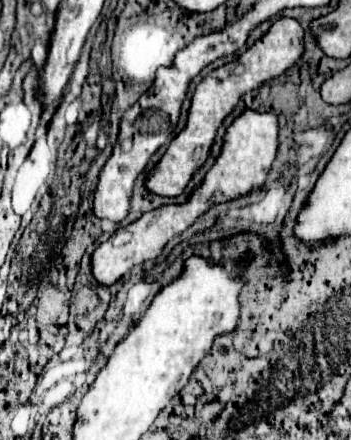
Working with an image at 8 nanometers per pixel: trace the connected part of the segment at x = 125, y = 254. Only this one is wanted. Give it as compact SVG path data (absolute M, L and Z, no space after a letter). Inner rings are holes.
M245 109L233 123L227 127L223 135L221 153L215 159L215 165L205 173L203 183L191 193L185 203L171 203L159 209L143 213L137 221L119 227L115 235L111 235L105 243L101 243L91 255L91 273L97 283L113 285L119 281L133 265L155 259L165 243L183 233L193 221L205 213L213 203L235 199L241 193L257 189L267 179L267 171L275 161L277 153L277 115L273 113L259 113L253 109Z

